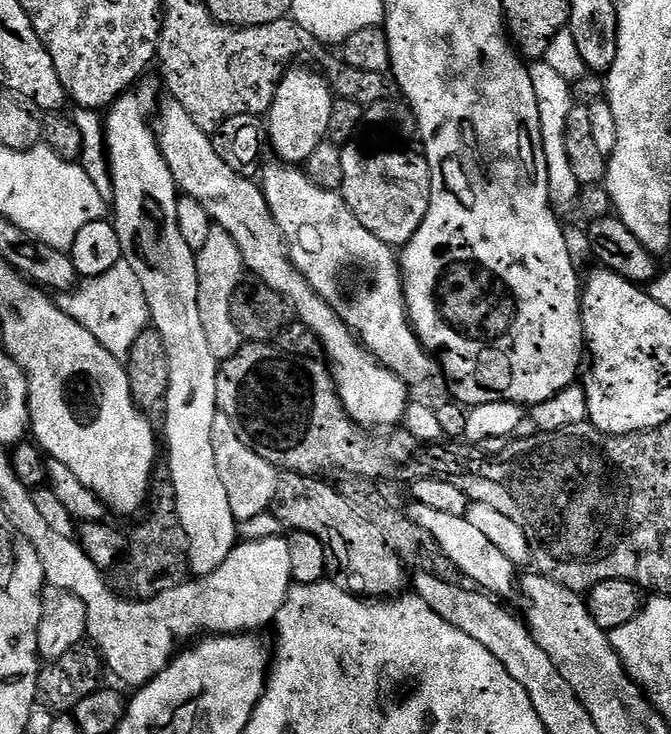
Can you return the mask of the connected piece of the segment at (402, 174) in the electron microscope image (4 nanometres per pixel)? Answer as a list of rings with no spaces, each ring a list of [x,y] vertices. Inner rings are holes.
[[[349,142],[340,149],[340,153],[342,154],[342,186],[340,187],[340,195],[344,197],[344,201],[346,202],[346,206],[348,209],[354,214],[354,218],[358,218],[358,222],[362,222],[362,226],[366,226],[366,230],[370,230],[370,234],[374,234],[374,238],[382,238],[382,242],[386,242],[387,244],[393,245],[393,246],[403,246],[408,243],[409,240],[411,240],[412,235],[416,233],[418,230],[418,226],[422,226],[422,222],[426,218],[426,214],[428,213],[428,207],[430,206],[430,194],[432,193],[432,171],[430,170],[430,166],[428,165],[428,159],[423,156],[423,158],[414,158],[414,156],[384,156],[384,158],[378,158],[378,164],[368,164],[368,160],[362,160],[360,158],[360,151],[358,151],[358,146],[355,142]],[[422,159],[422,180],[414,180],[414,172],[420,172],[420,170],[416,170],[414,168],[414,162],[418,164],[418,160]]]

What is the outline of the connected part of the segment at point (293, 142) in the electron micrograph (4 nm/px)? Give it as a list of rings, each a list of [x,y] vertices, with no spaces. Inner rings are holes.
[[[296,66],[284,73],[284,76],[280,79],[280,85],[276,88],[272,108],[266,114],[266,140],[271,151],[273,148],[280,155],[277,157],[283,163],[293,166],[303,165],[310,158],[310,154],[314,154],[314,150],[318,150],[318,146],[325,143],[334,99],[334,93],[328,87],[328,81],[319,71],[313,70],[311,67],[308,67],[309,69],[300,67],[308,66]]]

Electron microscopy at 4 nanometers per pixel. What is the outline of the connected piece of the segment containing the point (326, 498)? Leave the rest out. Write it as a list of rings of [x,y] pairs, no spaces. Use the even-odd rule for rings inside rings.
[[[281,471],[276,478],[270,512],[285,529],[314,534],[314,538],[322,542],[326,550],[328,576],[334,578],[334,583],[344,592],[361,598],[392,598],[403,593],[405,565],[396,557],[394,550],[386,546],[386,538],[378,534],[378,529],[366,522],[366,518],[362,518],[362,514],[358,514],[358,510],[354,510],[354,506],[350,506],[350,502],[346,502],[346,498],[342,498],[342,494],[324,480],[327,479]]]

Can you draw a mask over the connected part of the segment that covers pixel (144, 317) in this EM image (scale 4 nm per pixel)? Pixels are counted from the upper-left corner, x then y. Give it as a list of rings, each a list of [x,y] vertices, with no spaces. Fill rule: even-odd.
[[[123,258],[110,266],[106,274],[85,279],[75,290],[63,293],[58,303],[67,316],[86,326],[86,330],[90,330],[90,334],[94,334],[94,338],[110,350],[110,354],[121,358],[127,357],[138,340],[138,334],[142,334],[150,324],[142,282],[138,282],[138,274],[130,270]]]

